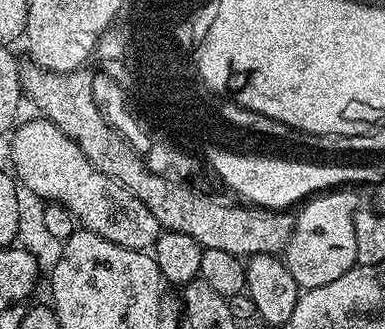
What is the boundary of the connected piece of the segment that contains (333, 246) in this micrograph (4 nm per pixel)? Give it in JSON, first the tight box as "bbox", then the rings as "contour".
{"bbox":[285,190,361,289],"contour":[[[328,190],[322,194],[310,197],[298,209],[295,216],[295,232],[285,249],[285,263],[287,270],[299,284],[300,289],[316,288],[325,286],[325,282],[333,282],[341,278],[348,270],[357,264],[357,230],[355,229],[355,214],[360,211],[361,204],[351,190]]]}

